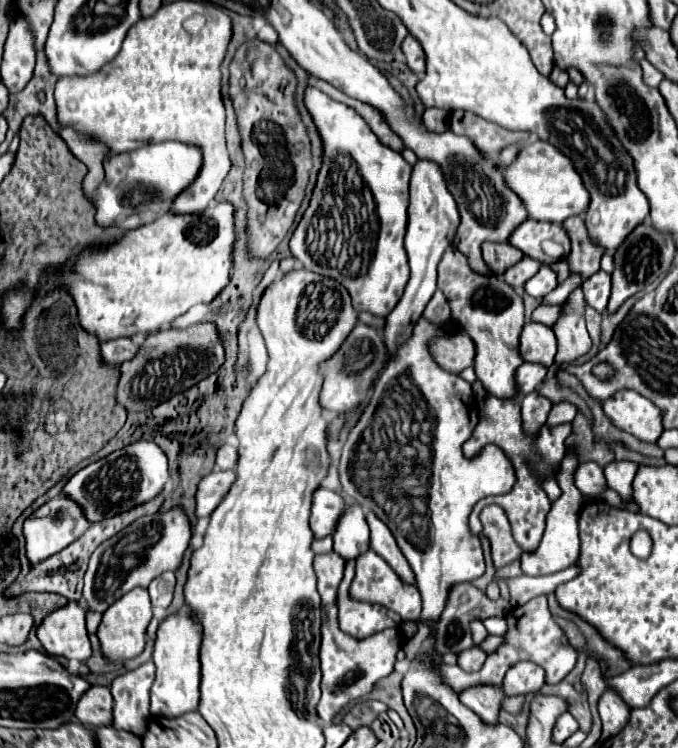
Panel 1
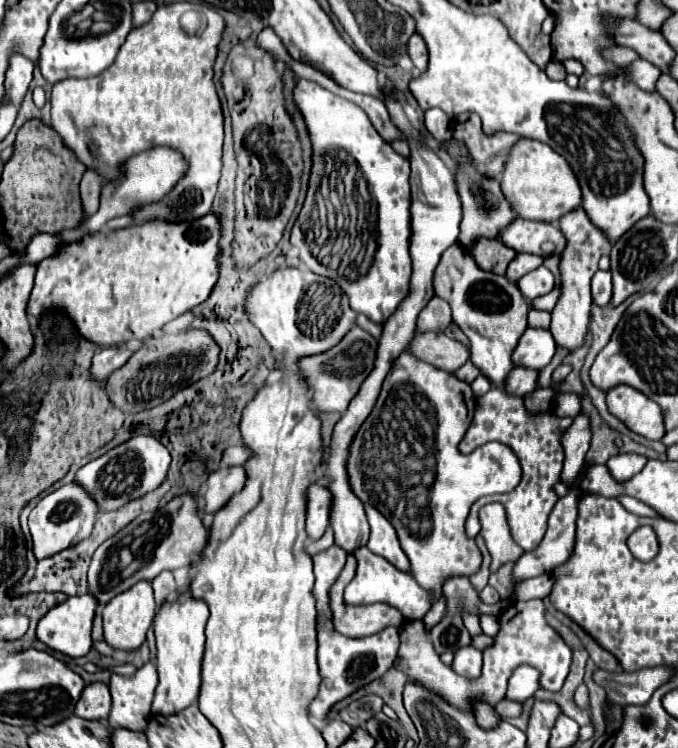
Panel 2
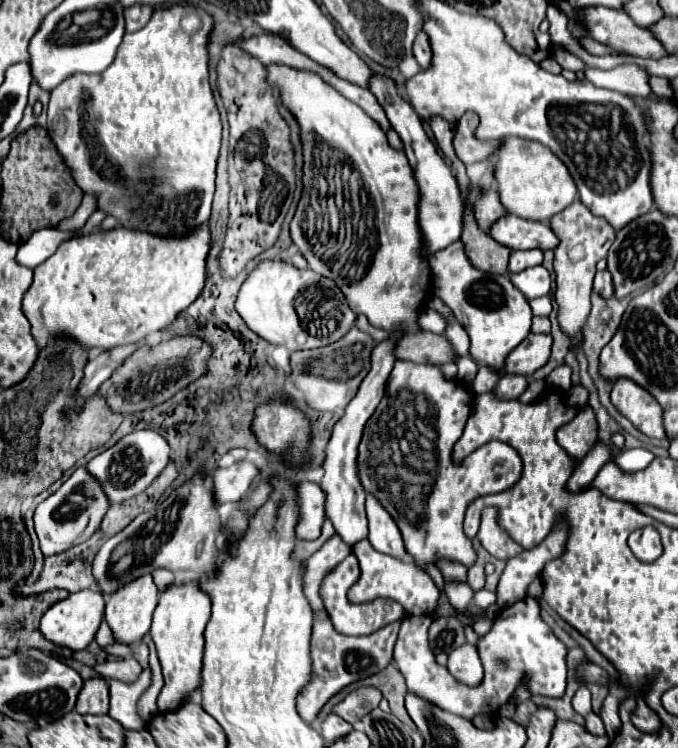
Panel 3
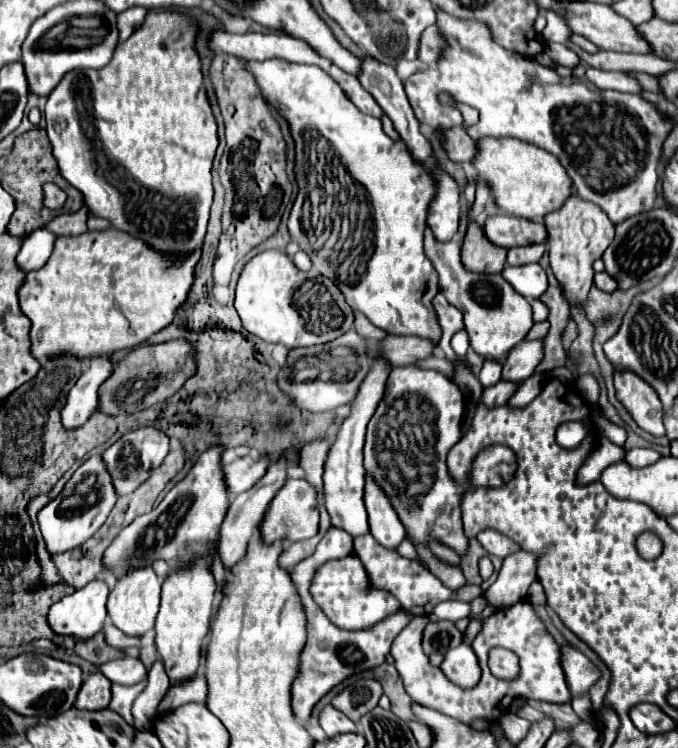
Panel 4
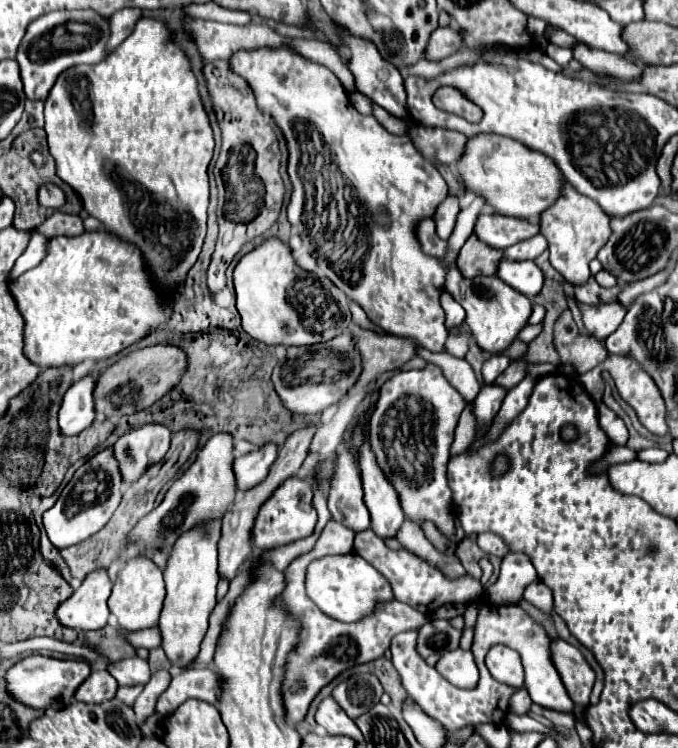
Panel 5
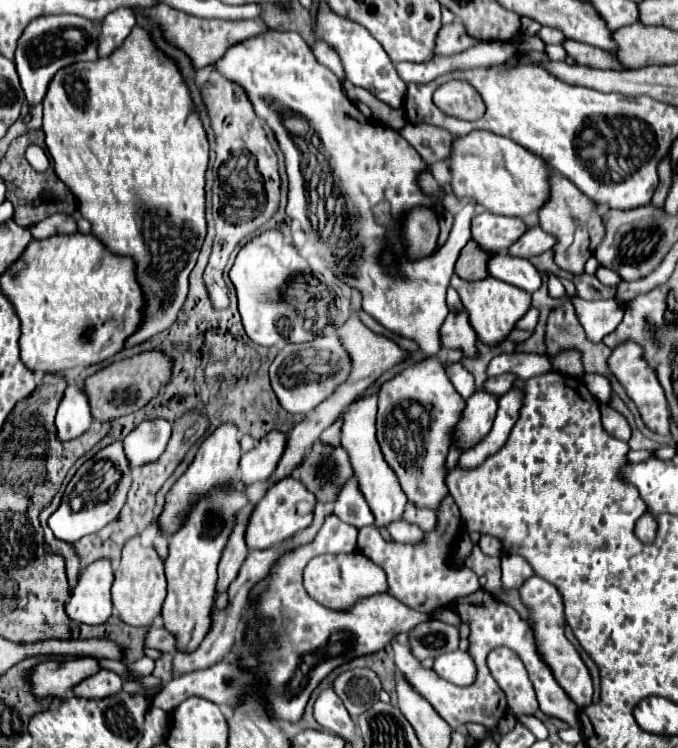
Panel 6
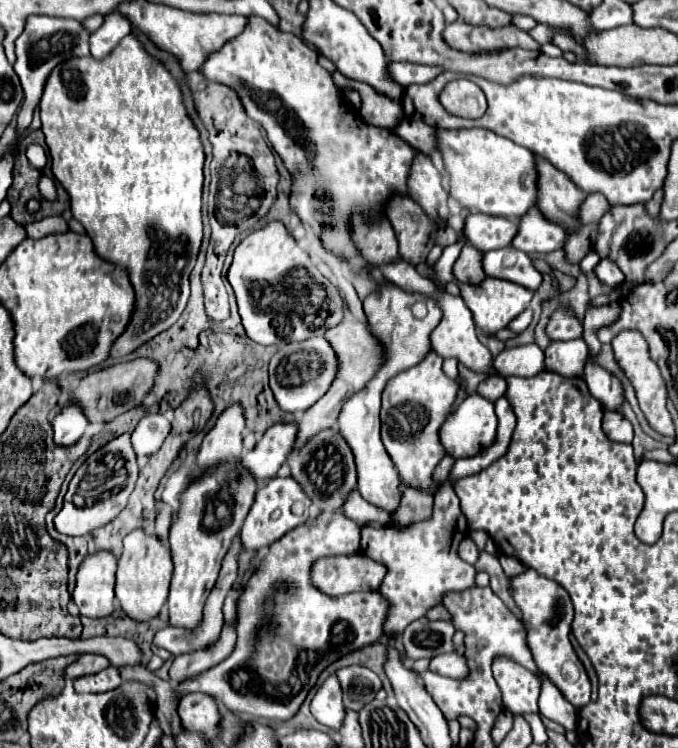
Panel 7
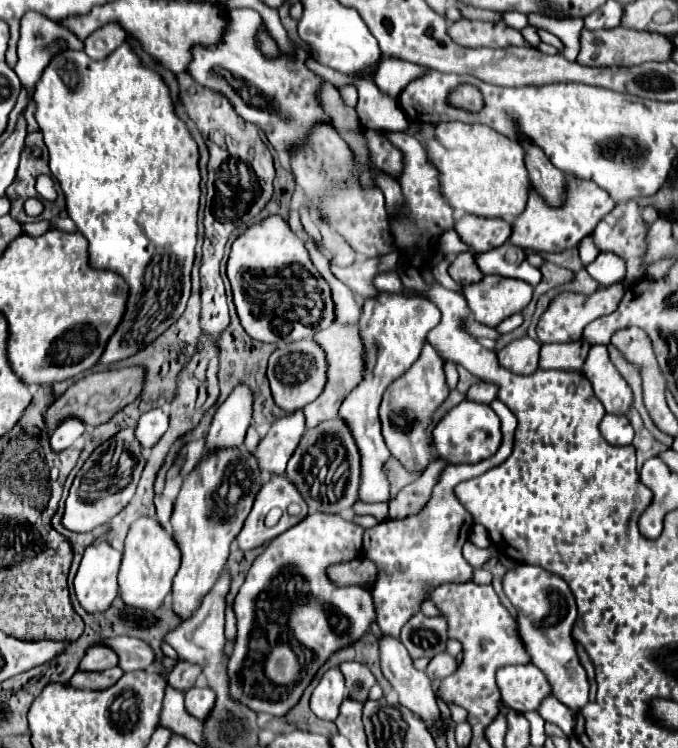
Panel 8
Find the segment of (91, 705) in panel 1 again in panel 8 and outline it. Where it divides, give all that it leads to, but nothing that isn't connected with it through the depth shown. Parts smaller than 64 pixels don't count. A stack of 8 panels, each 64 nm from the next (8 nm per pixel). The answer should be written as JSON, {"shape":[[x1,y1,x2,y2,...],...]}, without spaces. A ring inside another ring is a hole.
{"shape":[[108,668,102,672,94,672,94,674,74,674,70,680,70,686,80,688,80,690,106,690,110,686,114,686,120,676,124,672,120,668]]}

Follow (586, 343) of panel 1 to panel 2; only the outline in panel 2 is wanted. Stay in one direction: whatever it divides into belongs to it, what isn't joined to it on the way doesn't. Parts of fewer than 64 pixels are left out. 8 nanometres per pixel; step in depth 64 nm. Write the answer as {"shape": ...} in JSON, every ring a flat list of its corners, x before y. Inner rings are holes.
{"shape":[[574,210,574,214,566,214,566,218,560,218,558,222,562,234,568,240,566,250,562,252,562,262,560,262,560,272,562,272,562,298,558,300,558,306,552,310,552,324,550,332,560,348,566,352,578,350,586,342,588,334,588,322,590,322,590,308,592,308,592,298,590,298,590,278,598,270,598,260,604,254,610,254,610,242,590,226,590,220,586,218,584,210]]}

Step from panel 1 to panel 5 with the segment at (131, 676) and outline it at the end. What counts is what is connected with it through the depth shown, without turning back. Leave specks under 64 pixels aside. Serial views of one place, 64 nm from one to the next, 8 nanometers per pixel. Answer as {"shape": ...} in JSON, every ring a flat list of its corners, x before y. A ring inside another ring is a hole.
{"shape":[[138,684,138,686,120,686,120,688,116,690,116,698,118,698,120,702,132,706,134,700,138,698,138,694,142,692,142,688,144,688,142,684]]}

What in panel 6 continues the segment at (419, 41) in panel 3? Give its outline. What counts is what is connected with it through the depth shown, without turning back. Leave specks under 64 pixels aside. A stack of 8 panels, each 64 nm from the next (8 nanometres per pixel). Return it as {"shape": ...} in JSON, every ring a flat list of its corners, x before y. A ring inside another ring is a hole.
{"shape":[[454,20,452,24,440,28,440,32,436,36,434,54,436,56,452,56,452,54,458,54,458,52,474,46,474,44,478,44,478,42,470,40,466,30,462,30,462,22]]}

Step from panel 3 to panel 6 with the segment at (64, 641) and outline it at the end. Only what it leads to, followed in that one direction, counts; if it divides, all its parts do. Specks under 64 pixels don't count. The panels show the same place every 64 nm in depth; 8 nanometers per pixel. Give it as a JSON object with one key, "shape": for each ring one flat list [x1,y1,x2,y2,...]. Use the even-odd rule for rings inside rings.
{"shape":[[94,562,88,566,78,580,70,600,66,602,66,616,76,624,98,626,106,624,112,616,110,588,112,588,112,566,110,562]]}

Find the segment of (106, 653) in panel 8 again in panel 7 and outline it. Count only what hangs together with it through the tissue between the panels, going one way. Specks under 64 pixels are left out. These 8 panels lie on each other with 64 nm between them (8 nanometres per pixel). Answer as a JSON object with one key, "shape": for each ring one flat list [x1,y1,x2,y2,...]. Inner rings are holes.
{"shape":[[82,654,78,656,76,662,72,662,70,666,64,668,64,678,66,680,76,680,80,676,88,676,88,674,98,674,100,670,108,668,110,662,102,656,96,654]]}

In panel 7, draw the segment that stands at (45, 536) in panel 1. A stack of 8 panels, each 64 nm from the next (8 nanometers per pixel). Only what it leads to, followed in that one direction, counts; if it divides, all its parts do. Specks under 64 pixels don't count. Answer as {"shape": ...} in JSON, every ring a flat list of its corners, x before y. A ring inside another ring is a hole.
{"shape":[[122,434,88,456,86,462,76,470,64,496,64,506,54,518,54,528,66,536,86,536,96,528,112,522,124,510,134,490,136,478,138,464,136,454,130,446,130,434]]}

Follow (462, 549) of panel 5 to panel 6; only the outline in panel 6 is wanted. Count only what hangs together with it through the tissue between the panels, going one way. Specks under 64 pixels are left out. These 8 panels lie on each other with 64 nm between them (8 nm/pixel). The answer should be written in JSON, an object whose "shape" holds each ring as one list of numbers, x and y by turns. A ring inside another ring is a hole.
{"shape":[[474,544,470,556,466,558,464,562,472,572,476,572,478,576,486,576,488,578,488,584,484,586,488,592,496,590,498,584,500,584,500,558,498,556,486,556,482,554,482,550]]}

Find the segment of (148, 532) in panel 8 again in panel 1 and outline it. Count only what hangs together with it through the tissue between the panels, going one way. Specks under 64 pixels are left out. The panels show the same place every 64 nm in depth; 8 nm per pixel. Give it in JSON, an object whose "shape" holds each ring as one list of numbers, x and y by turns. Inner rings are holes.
{"shape":[[134,590,126,596,122,596,118,602,114,602,114,606,110,606,104,616,102,622,98,626,98,640,100,640,100,652,110,660,130,660,142,654,144,644,146,644,146,628,148,622,152,618,152,604,150,604,150,596,148,590]]}

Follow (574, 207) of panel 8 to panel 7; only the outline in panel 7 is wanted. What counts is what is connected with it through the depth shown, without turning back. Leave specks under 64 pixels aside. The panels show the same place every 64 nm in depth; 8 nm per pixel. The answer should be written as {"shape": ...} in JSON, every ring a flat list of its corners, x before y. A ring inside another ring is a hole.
{"shape":[[588,194,584,204,580,206,580,220,582,224,590,224,590,222,598,222,602,218,602,214,610,208,610,204,606,204,606,200,602,198,602,194],[538,206,520,218,520,230,512,242,516,250,522,250,528,256,548,254,552,250,560,250,566,242,566,232,552,222,542,218]]}

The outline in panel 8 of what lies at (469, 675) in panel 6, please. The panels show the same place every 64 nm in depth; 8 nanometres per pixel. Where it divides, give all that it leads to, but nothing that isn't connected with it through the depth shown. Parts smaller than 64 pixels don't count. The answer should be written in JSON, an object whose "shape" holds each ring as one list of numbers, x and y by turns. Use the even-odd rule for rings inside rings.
{"shape":[[442,652,442,654,436,654,428,668,426,668,426,674,430,680,438,680,438,678,446,678,450,674,454,674,458,670,458,662,454,656,450,656,448,652]]}

